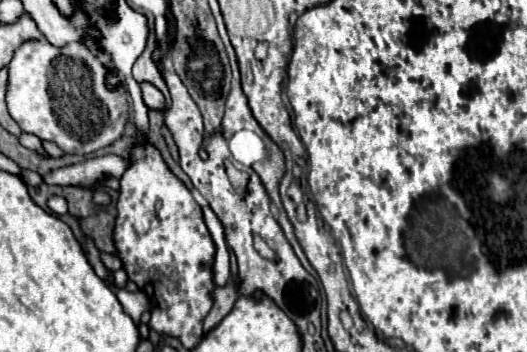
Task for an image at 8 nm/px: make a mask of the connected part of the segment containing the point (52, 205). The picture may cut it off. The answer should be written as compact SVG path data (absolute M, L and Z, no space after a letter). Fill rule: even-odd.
M60 196L51 197L48 201L48 207L53 210L56 215L64 215L68 212L68 205L66 200Z

